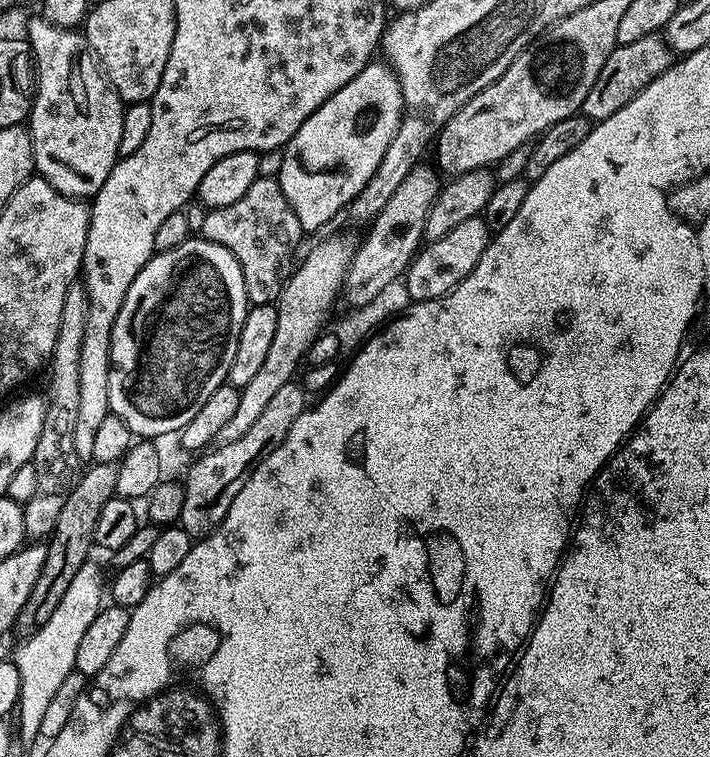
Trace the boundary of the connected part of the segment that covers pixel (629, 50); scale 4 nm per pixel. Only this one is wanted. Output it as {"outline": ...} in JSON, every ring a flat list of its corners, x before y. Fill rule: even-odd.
{"outline":[[657,34,638,38,638,42,629,44,617,44,616,48,606,58,606,66,602,66,602,74,598,74,594,86,590,86,590,94,586,94,586,102,582,109,583,115,593,122,599,122,610,118,610,114,618,114,626,102,630,102,654,78,661,76,674,62,674,53,668,47,668,41,663,35]]}

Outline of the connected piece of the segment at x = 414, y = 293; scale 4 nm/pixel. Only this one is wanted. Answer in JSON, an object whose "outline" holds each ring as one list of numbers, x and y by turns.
{"outline":[[480,216,466,218,466,222,458,222,450,234,431,241,427,246,421,247,412,263,409,264,402,285,408,291,408,300,433,300,445,296,454,286,458,286,468,277,470,270,478,266,478,258,486,254,486,246,490,239,490,229,486,221]]}

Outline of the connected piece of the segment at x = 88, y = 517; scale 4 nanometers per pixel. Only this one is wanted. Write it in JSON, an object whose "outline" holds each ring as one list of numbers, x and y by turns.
{"outline":[[92,464,83,469,78,486,70,490,70,498,66,498,66,506,62,506,62,515,58,518,58,526,54,526,52,535,47,537,46,562,42,562,42,572,26,598,26,604,16,618,15,631,31,634,43,626,58,607,58,602,69,589,75,574,84,563,90,560,88,551,93,551,94,525,102,514,102,506,110,502,116,495,116,479,118,470,114,464]]}

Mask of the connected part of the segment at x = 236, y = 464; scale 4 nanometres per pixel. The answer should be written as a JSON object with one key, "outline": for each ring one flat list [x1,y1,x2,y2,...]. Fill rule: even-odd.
{"outline":[[290,382,274,394,270,406,262,410,262,414,255,419,250,430,240,438,226,440,209,447,203,454,197,455,196,460,188,468,188,477,183,477,184,501,182,514,178,524,184,528,186,534,193,538,209,536,222,518,226,518,226,510,230,510,230,502,242,490,248,475,256,469,261,460,266,459,280,443,290,434,290,426,298,422,306,407,306,393,299,383]]}

